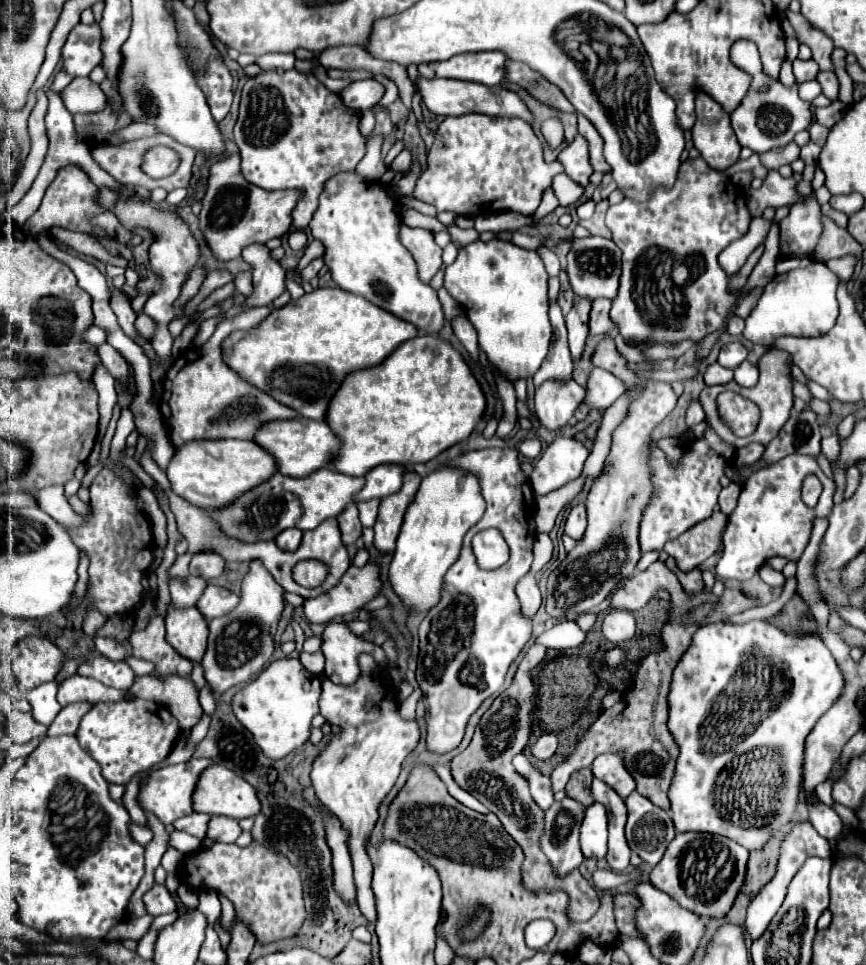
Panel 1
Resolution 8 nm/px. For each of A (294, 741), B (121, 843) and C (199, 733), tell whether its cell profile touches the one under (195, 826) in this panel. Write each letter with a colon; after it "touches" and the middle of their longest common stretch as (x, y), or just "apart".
A: apart
B: apart
C: apart

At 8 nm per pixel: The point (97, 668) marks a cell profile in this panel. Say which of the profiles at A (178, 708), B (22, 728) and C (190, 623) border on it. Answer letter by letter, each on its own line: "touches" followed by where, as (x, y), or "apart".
A: touches (132, 684)
B: apart
C: apart

